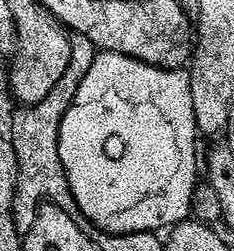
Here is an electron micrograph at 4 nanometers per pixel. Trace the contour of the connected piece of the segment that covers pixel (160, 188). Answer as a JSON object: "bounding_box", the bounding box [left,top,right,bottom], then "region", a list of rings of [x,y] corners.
{"bounding_box":[59,53,201,235],"region":[[[110,53],[96,54],[93,69],[85,73],[85,81],[81,81],[81,89],[77,89],[77,97],[65,113],[61,133],[59,134],[59,152],[61,165],[69,177],[69,185],[73,189],[73,197],[85,213],[85,217],[105,235],[132,235],[133,233],[163,233],[192,218],[191,198],[201,179],[201,151],[195,148],[195,139],[200,138],[199,126],[193,113],[193,89],[191,76],[186,70],[167,71],[163,67],[154,67],[143,63],[139,59],[130,59],[127,55],[113,55]]]}

